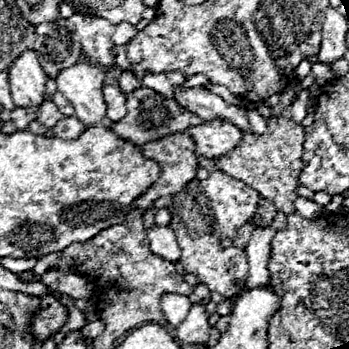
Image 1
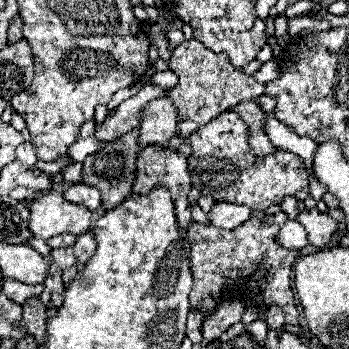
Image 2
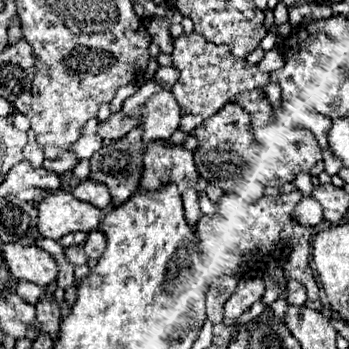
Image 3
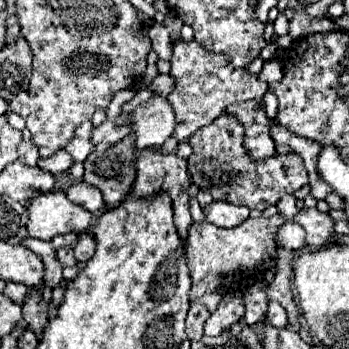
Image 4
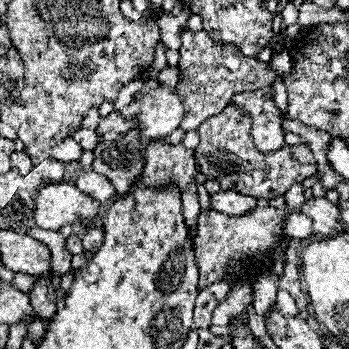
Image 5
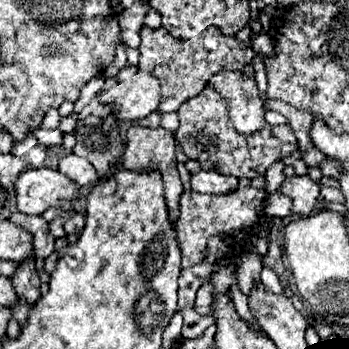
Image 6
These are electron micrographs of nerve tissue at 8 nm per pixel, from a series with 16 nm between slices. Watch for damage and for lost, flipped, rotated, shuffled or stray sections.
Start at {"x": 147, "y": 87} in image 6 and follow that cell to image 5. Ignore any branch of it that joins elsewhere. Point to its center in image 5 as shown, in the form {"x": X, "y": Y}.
{"x": 159, "y": 113}

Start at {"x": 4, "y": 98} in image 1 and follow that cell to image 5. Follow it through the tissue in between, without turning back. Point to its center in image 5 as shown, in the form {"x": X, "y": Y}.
{"x": 24, "y": 282}

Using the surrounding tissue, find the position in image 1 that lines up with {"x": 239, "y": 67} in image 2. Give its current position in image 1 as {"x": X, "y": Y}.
{"x": 300, "y": 183}

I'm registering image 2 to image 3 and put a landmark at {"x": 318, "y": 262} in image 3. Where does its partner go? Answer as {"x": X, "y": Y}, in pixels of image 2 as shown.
{"x": 299, "y": 286}

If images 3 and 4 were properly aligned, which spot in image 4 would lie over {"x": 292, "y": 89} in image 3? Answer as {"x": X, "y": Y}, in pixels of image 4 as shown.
{"x": 288, "y": 100}

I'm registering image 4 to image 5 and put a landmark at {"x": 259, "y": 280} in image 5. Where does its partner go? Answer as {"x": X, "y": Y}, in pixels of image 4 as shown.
{"x": 251, "y": 291}

